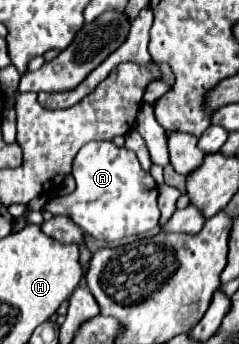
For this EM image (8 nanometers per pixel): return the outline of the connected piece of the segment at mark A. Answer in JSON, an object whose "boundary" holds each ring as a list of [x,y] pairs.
{"boundary":[[[91,141],[85,147],[81,147],[81,151],[77,153],[75,161],[73,161],[73,175],[77,181],[77,189],[67,195],[67,197],[59,197],[55,201],[51,201],[51,213],[63,213],[63,215],[71,215],[71,219],[91,237],[99,239],[99,241],[117,241],[117,247],[127,245],[139,239],[148,239],[160,233],[161,228],[161,211],[157,207],[157,183],[151,177],[149,171],[145,171],[135,155],[135,151],[127,149],[127,147],[117,147],[111,141]]]}

